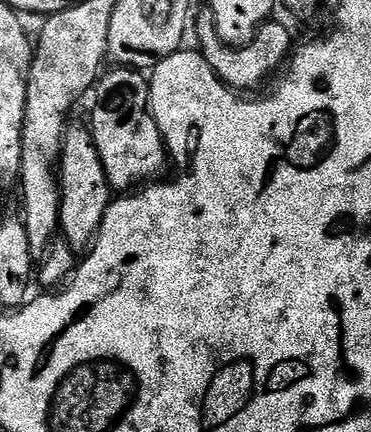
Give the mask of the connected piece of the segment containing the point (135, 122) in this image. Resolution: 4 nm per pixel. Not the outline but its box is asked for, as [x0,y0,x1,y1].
[91,66,167,194]

